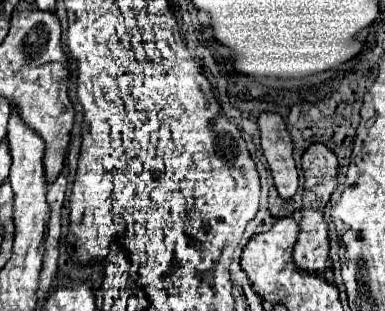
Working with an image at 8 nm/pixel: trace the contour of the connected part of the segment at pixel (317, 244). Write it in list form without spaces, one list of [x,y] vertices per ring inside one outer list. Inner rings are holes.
[[[299,231],[299,237],[293,249],[293,261],[299,269],[311,271],[311,273],[323,273],[327,257],[329,257],[327,231],[323,233]]]

